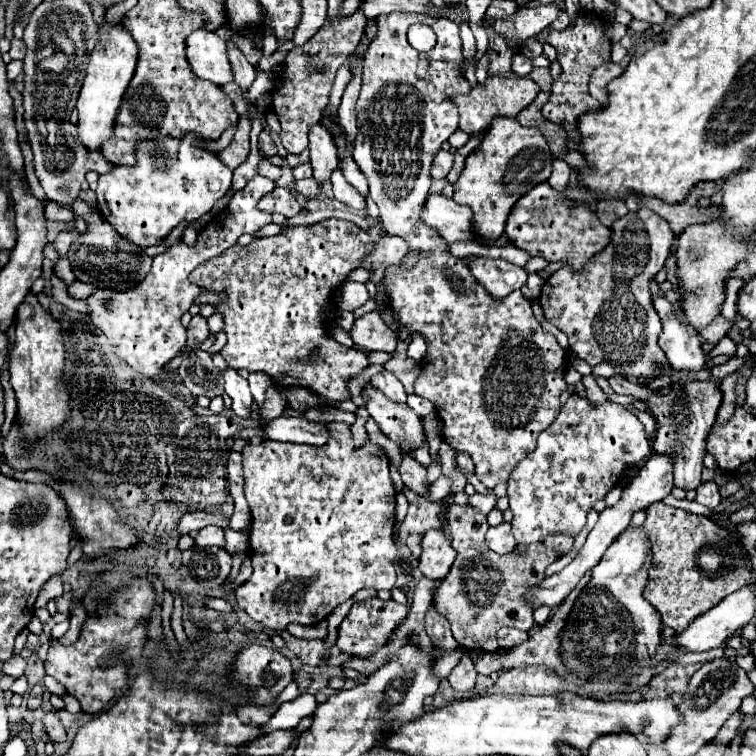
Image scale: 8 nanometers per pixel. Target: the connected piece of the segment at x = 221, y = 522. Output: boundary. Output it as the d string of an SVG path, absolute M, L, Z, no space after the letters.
M185 512L175 530L183 536L183 534L191 534L191 532L199 532L201 528L205 528L207 524L217 524L221 528L227 528L227 520L217 512L217 514L207 514L207 512Z

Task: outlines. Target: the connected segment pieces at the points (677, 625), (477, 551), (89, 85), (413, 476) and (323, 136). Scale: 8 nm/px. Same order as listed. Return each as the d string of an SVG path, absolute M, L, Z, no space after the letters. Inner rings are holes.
M663 502L651 504L645 514L647 518L643 530L653 544L653 564L643 596L659 610L665 626L673 628L675 632L683 632L697 616L705 614L707 610L717 606L727 594L739 590L753 580L751 556L729 528L717 524L707 516L671 508ZM705 548L725 550L729 566L717 574L703 574L697 558Z
M451 504L445 514L451 544L457 550L457 558L443 578L443 582L435 590L433 604L441 616L445 616L451 624L451 632L459 646L467 650L495 650L499 648L495 634L503 626L513 626L519 630L529 630L533 626L533 610L525 606L523 594L529 586L539 584L545 578L545 568L557 560L555 550L547 550L547 546L529 546L527 550L513 550L511 554L495 554L485 544L485 534L489 530L489 522L485 514L481 514L473 506L457 506Z
M105 22L99 28L99 32L101 32L101 44L95 48L95 54L91 54L87 76L83 80L83 88L77 100L77 112L79 112L77 132L79 140L87 150L101 150L101 144L111 140L115 130L115 118L119 114L125 90L133 78L133 70L137 64L135 40L129 36L129 32L123 30L123 26L107 26Z
M405 456L403 462L401 462L399 472L401 472L401 478L403 478L403 482L405 482L407 488L411 488L419 496L427 498L429 484L427 484L427 468L423 464L419 464L415 458Z
M315 124L309 130L309 152L311 152L309 162L313 166L313 178L319 184L325 184L331 178L333 170L339 166L339 154L335 140L319 124Z

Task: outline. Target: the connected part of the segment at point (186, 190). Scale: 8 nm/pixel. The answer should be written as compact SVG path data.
M191 132L183 138L161 138L159 146L163 146L163 154L167 154L167 162L163 162L163 166L155 166L155 162L151 162L151 150L155 150L151 140L137 142L135 166L113 166L108 173L99 176L97 210L133 244L159 244L159 240L165 238L177 224L197 220L209 212L213 204L231 188L233 172L219 160L215 150L201 148L201 144L207 142L209 140L203 140L203 136Z

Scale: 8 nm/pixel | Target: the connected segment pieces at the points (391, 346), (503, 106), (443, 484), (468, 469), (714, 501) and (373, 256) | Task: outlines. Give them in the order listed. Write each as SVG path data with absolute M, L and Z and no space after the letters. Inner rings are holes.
M369 312L361 318L357 318L349 334L359 348L383 350L383 352L393 352L395 350L395 334L381 320L379 312Z
M499 76L487 78L487 82L483 86L477 84L469 94L453 98L455 106L459 108L461 130L471 136L471 134L483 132L493 122L493 118L497 118L497 116L513 118L525 106L529 106L535 100L537 92L539 92L539 86L531 78L519 78L519 76L513 76L513 78L499 78Z
M439 476L433 484L431 484L431 500L445 500L451 494L451 478L447 476Z
M457 452L455 456L455 462L457 462L457 468L461 470L463 476L469 476L469 474L475 474L475 464L471 460L469 454L463 454L463 452Z
M701 482L695 492L697 492L695 502L703 504L703 506L715 508L721 502L721 494L719 494L719 488L715 482Z
M383 234L381 240L373 246L373 250L359 262L359 268L365 268L367 272L375 272L379 268L387 270L391 266L397 266L403 260L403 256L409 252L407 246L409 244L403 242L403 238Z

